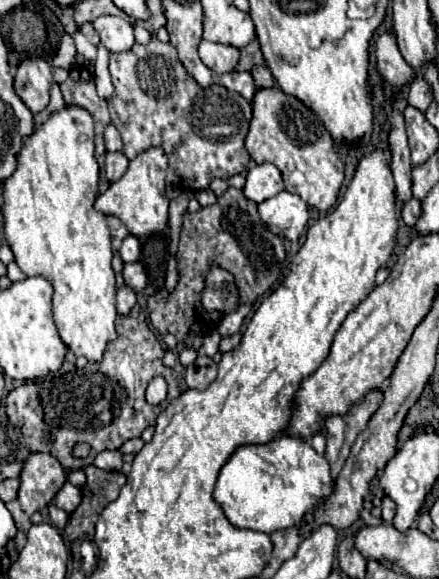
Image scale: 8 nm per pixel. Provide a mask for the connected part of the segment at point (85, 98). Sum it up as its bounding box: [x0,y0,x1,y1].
[61,64,111,166]

